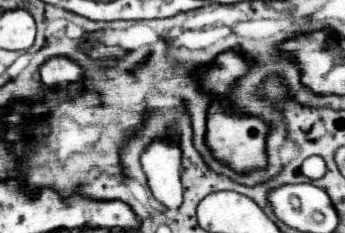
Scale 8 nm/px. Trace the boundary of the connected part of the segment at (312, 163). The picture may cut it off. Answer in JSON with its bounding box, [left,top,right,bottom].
[301,156,325,178]

